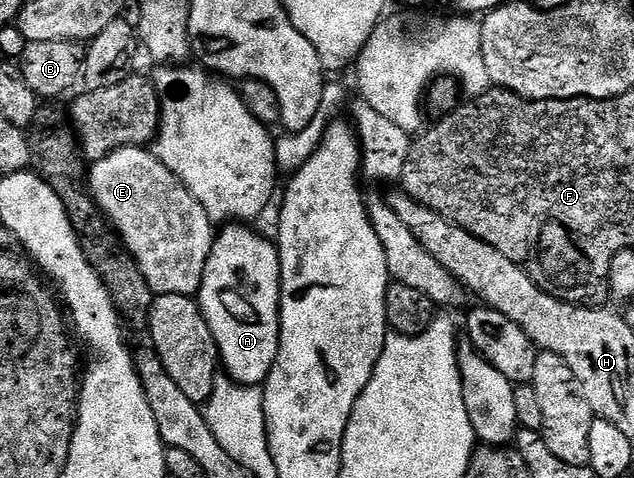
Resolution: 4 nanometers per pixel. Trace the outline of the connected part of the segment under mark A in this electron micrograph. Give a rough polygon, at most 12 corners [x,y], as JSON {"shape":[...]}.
{"shape":[[215,236],[197,302],[235,383],[279,352],[279,249]]}

